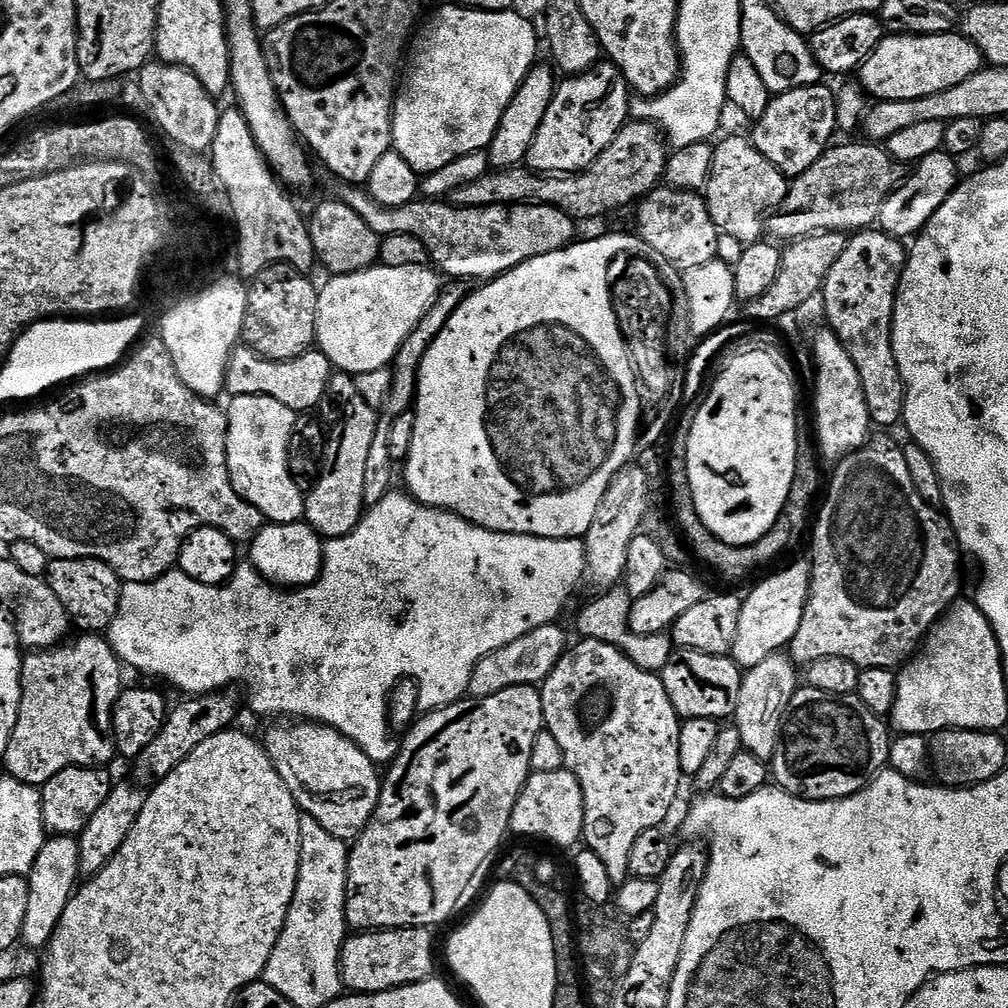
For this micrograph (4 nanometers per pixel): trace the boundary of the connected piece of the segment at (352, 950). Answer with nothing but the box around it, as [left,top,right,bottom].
[340,928,436,994]

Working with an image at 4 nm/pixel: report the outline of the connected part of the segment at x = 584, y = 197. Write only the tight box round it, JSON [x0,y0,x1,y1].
[450,120,665,221]

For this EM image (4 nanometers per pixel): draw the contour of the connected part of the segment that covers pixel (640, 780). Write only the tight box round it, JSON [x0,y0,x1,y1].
[539,638,682,886]

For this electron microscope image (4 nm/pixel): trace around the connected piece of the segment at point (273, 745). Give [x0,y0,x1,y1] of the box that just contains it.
[262,722,381,842]

